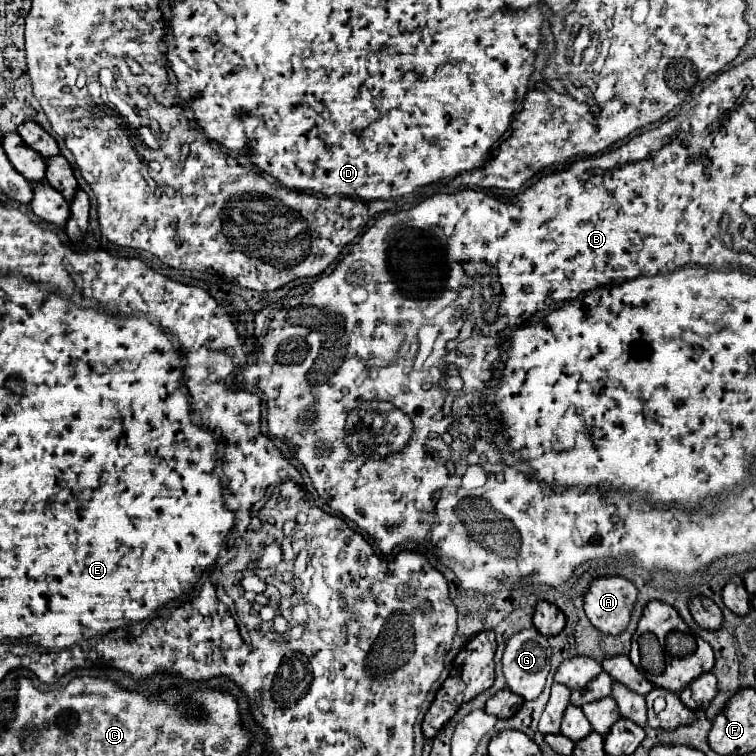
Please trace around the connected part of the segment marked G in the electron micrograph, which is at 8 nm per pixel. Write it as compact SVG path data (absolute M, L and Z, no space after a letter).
M535 627L515 633L507 641L503 651L503 673L507 679L507 687L513 693L525 697L525 701L535 699L545 687L545 679L549 673L549 657L551 657L551 647L547 643L547 635L539 633Z

